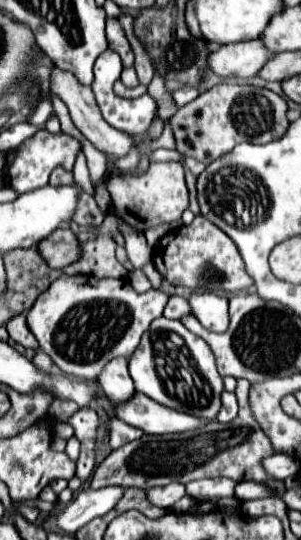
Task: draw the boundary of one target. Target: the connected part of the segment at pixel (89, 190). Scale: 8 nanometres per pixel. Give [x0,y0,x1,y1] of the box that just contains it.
[73,151,95,196]

